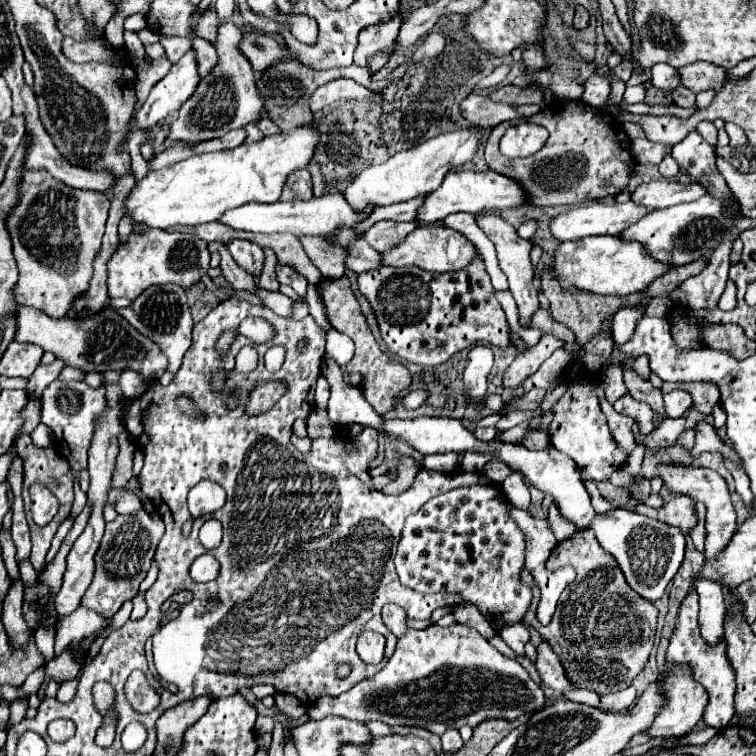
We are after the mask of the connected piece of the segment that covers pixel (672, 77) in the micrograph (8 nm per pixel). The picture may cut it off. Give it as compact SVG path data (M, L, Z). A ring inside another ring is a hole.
M656 63L656 65L650 69L650 73L652 73L652 79L650 79L652 85L654 85L656 89L666 91L666 93L676 91L676 87L682 83L682 81L680 81L680 71L674 69L672 65Z

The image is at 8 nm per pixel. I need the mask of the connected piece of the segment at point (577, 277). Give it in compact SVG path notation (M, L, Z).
M584 237L580 241L564 241L556 251L554 271L562 289L578 287L600 295L628 295L648 287L654 279L666 275L674 265L664 265L644 253L644 245L624 241L622 237Z

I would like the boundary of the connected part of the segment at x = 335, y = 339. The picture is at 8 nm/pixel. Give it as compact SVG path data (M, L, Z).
M330 329L328 331L328 337L326 337L326 353L340 365L344 367L350 359L352 359L352 353L354 353L354 345L352 341L338 333L336 329Z

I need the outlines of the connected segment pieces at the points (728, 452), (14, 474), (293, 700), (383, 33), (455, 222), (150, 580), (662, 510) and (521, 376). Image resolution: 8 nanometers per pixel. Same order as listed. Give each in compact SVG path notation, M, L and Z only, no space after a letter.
M698 421L694 431L696 431L696 443L691 450L692 457L698 457L700 453L704 453L704 449L710 449L710 451L716 451L716 453L728 457L732 463L736 463L740 469L744 469L740 457L736 457L736 453L732 453L732 449L728 449L728 443L722 441L722 437L718 435L718 431L712 423Z
M16 457L10 465L10 483L12 483L12 491L22 491L22 461L20 457Z
M276 693L274 695L275 704L283 710L288 718L299 718L306 714L306 705L298 698L287 693Z
M400 15L384 25L372 25L362 29L358 35L358 47L354 53L354 63L358 67L368 69L368 57L372 53L380 53L380 49L392 49L392 41L396 41L396 33L400 31Z
M456 213L456 215L448 215L444 221L442 221L446 227L452 227L456 231L460 231L464 237L468 237L476 249L480 249L482 253L482 259L486 261L486 269L488 269L488 275L492 277L492 287L496 291L502 291L502 289L508 289L508 283L506 283L506 277L502 275L500 267L498 267L498 259L496 259L496 251L494 251L494 245L492 241L484 235L484 231L476 225L476 217L472 217L472 213Z
M153 558L151 568L149 569L146 578L139 586L139 593L144 594L157 580L158 577L158 567L156 565L155 559Z
M676 495L674 499L670 499L666 505L658 507L658 509L648 507L646 503L638 503L634 511L640 515L646 515L650 519L664 521L666 525L674 525L674 527L682 529L682 533L686 533L690 527L696 525L694 501L690 497L684 497L684 495Z
M545 334L538 345L524 349L516 355L512 365L504 375L504 387L518 387L522 381L532 375L548 357L557 349L563 347L564 342L552 334Z

